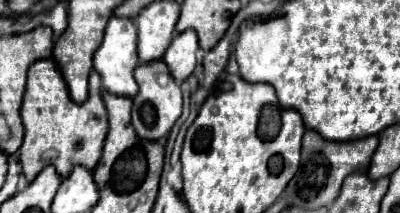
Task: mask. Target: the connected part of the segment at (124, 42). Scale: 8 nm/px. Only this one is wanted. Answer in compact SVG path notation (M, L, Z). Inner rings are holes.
M112 17L108 21L102 45L94 55L94 69L100 73L104 89L112 95L130 97L130 99L136 97L138 83L134 81L134 69L138 65L140 65L140 59L138 59L138 51L136 51L136 25L130 19Z

